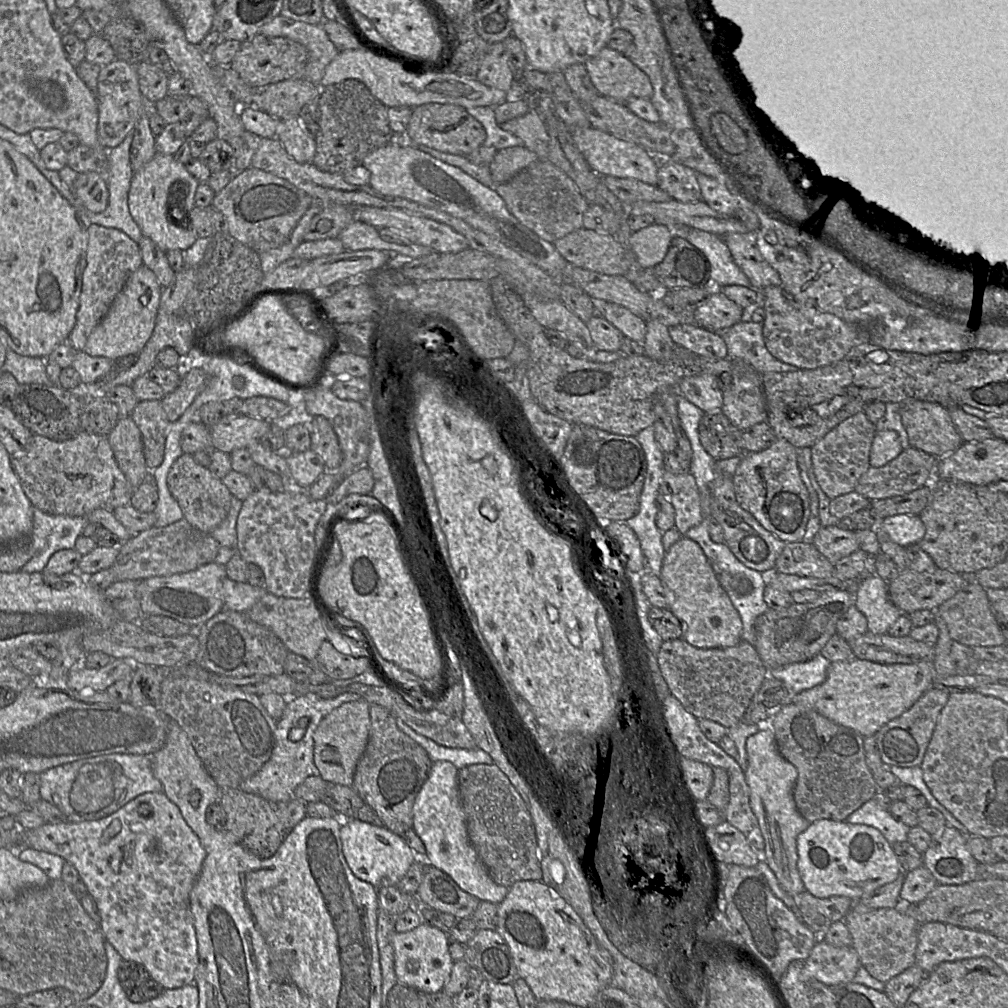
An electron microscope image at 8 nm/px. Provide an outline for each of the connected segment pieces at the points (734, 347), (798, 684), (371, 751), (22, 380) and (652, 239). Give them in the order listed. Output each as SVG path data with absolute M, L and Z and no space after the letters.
M739 321L717 333L721 334L727 346L728 358L743 360L760 374L790 372L798 369L776 359L767 350L763 339L762 322Z
M819 653L809 661L772 669L769 671L769 676L780 680L786 686L790 696L795 697L797 694L823 683L827 677L830 663Z
M370 705L370 719L369 740L358 762L352 787L376 812L384 827L403 835L413 828L413 805L433 762L422 746L398 728L396 718L389 710Z
M7 349L3 371L10 372L19 384L54 385L46 374L46 361L42 357L23 356Z
M654 223L632 232L629 242L639 264L653 269L665 258L674 232L666 225Z

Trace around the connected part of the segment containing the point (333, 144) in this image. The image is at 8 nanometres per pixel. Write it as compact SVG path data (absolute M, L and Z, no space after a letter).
M346 79L323 87L317 99L320 111L320 129L315 135L316 153L312 164L319 170L343 174L361 165L371 152L394 141L387 110L359 80Z

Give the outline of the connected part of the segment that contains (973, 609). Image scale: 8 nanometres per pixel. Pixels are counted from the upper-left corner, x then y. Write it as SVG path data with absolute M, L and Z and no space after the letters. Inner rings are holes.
M976 580L969 581L963 589L941 604L935 613L945 621L949 635L955 642L969 647L1006 645L1006 639L991 611L986 589Z

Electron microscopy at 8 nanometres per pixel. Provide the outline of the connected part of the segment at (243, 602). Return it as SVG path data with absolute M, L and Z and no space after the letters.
M226 577L223 580L225 609L246 613L267 592L265 587L255 587L248 582L240 583Z

